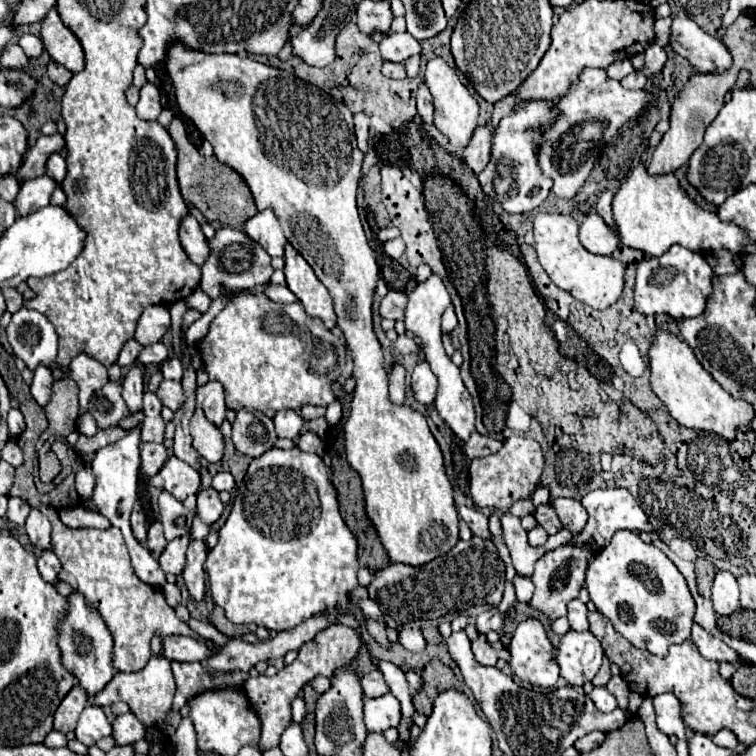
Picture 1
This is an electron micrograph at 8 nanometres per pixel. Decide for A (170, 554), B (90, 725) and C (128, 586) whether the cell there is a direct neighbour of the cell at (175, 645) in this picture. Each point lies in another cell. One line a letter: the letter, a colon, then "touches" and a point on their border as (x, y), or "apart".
A: apart
B: apart
C: touches (191, 637)

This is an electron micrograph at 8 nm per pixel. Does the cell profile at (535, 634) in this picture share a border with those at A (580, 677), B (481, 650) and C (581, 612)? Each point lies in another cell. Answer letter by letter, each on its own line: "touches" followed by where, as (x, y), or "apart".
A: touches (555, 662)
B: touches (509, 655)
C: apart

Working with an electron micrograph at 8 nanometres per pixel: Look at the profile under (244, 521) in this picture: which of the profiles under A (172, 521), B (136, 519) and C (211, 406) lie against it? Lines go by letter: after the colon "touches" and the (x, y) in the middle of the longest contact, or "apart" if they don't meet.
A: apart
B: apart
C: apart

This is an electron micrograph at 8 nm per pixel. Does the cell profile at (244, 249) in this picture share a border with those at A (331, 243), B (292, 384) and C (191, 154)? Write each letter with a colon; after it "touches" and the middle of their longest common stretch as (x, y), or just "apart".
A: apart
B: touches (230, 289)
C: touches (232, 227)

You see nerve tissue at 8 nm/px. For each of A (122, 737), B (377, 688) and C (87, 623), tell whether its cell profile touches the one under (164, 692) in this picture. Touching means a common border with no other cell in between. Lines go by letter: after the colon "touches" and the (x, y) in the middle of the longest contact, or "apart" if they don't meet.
A: touches (138, 719)
B: apart
C: touches (104, 687)

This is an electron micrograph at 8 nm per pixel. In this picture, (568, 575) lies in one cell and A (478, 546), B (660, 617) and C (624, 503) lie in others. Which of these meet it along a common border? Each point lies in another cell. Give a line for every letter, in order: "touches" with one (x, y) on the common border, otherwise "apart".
A: apart
B: touches (587, 566)
C: touches (585, 546)

